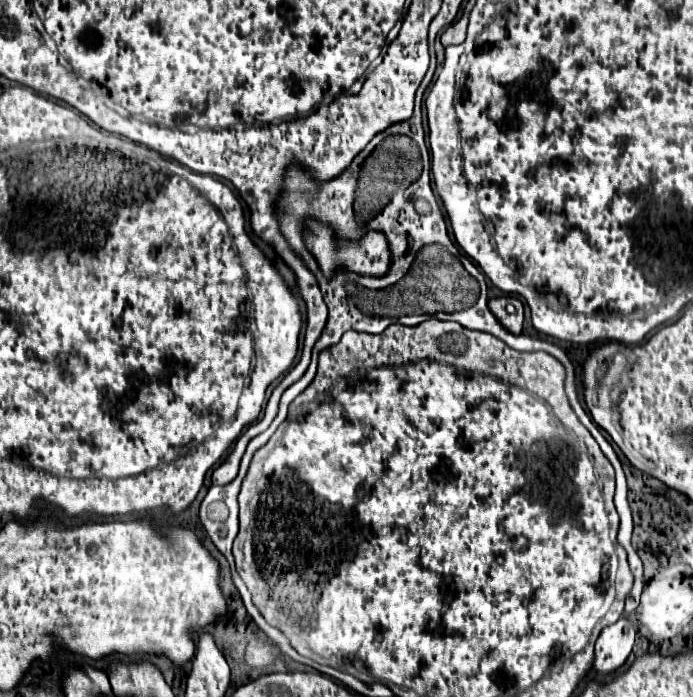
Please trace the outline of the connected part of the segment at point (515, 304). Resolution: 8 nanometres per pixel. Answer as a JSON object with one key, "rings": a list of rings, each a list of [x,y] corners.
{"rings":[[[502,296],[502,298],[494,298],[490,300],[490,310],[496,316],[496,320],[512,334],[520,334],[522,332],[522,322],[524,322],[524,306],[518,298],[512,296]]]}

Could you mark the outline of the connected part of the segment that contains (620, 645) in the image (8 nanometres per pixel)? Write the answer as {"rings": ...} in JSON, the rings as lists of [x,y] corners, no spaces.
{"rings":[[[620,618],[616,624],[606,626],[596,642],[594,670],[610,674],[620,668],[632,652],[636,640],[636,628],[628,618]]]}

